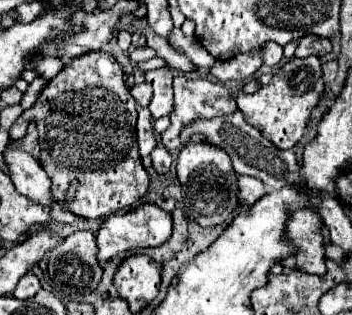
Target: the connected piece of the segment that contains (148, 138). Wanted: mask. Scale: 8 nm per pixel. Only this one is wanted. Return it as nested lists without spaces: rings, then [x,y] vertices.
[[[138,107],[138,125],[136,125],[136,139],[138,139],[138,151],[140,157],[146,157],[154,151],[158,145],[156,133],[152,129],[152,115],[146,107]]]

